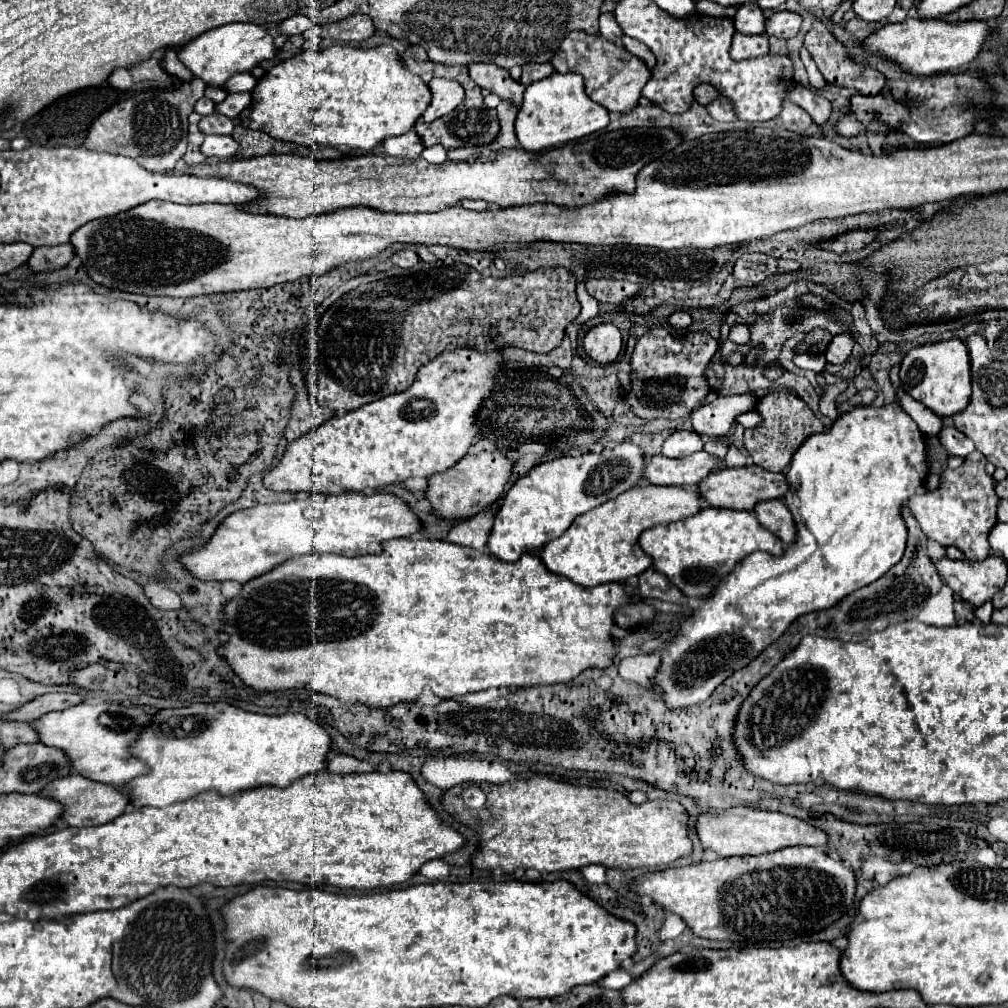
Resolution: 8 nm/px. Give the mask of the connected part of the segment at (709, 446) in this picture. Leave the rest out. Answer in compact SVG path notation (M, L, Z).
M714 440L714 442L706 442L706 444L704 444L704 450L710 452L710 454L714 454L714 456L718 456L720 460L724 460L724 456L726 456L726 452L728 452L728 446L730 446L730 444L724 444L724 442Z

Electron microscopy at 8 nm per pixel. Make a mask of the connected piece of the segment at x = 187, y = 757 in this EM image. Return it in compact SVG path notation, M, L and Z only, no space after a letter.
M226 702L192 704L186 708L172 708L158 712L158 718L154 718L154 726L146 728L146 734L142 734L142 738L138 740L138 750L134 750L138 758L146 758L150 774L134 778L134 782L130 782L124 790L130 794L130 798L134 798L132 804L136 806L164 808L210 790L218 792L220 796L232 796L236 792L254 790L262 786L286 788L294 780L306 774L328 770L330 752L332 752L330 734L318 724L314 724L302 712L266 716L266 714L246 712Z

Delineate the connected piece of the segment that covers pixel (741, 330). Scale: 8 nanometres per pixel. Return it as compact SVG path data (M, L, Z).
M734 324L734 326L730 328L730 340L736 342L736 344L748 344L748 342L750 342L748 326L744 326L744 324Z

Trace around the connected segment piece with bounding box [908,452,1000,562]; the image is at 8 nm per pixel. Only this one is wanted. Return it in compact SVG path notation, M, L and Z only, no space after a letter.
M972 452L964 464L956 470L946 468L940 478L940 488L926 492L924 496L914 496L908 508L916 516L924 534L942 546L956 546L964 552L968 560L982 562L990 556L988 534L998 522L1000 498L994 492L994 479L984 470L986 458L980 452Z

